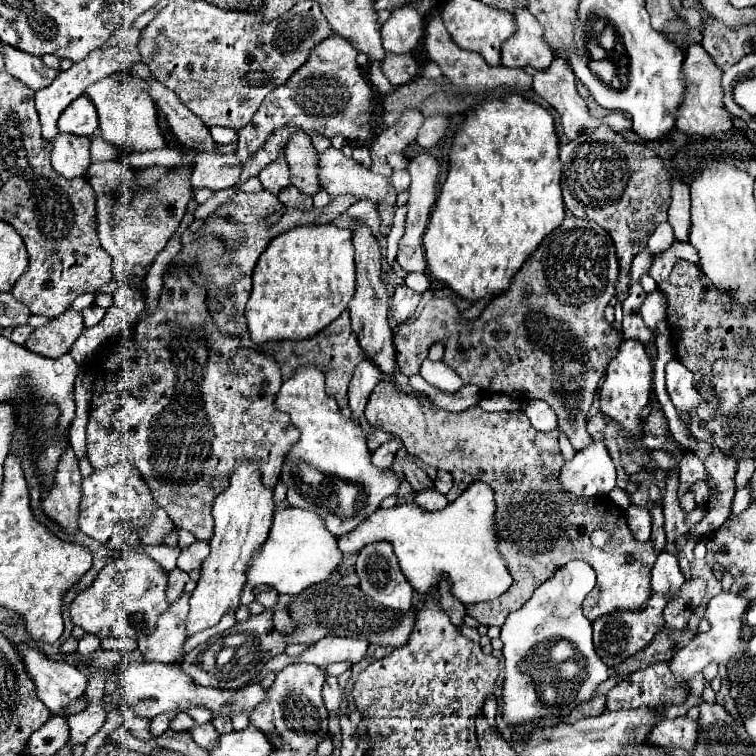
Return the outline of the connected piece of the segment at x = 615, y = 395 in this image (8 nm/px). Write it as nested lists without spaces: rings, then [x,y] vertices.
[[[623,340],[619,344],[619,350],[607,366],[605,382],[599,390],[599,402],[601,402],[601,412],[617,420],[629,436],[639,438],[641,434],[641,418],[639,412],[649,404],[649,394],[653,388],[653,364],[651,358],[645,352],[645,346],[639,340]]]

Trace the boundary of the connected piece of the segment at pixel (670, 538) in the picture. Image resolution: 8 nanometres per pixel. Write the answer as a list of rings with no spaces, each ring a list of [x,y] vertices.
[[[671,468],[667,478],[665,478],[665,494],[661,500],[663,514],[665,514],[665,532],[667,532],[667,542],[675,542],[679,536],[689,532],[689,526],[693,522],[699,522],[703,518],[703,508],[695,508],[693,512],[685,514],[679,508],[679,468]]]

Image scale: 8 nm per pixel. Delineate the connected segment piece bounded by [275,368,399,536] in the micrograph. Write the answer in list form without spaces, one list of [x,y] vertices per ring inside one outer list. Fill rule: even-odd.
[[[301,368],[297,374],[283,382],[279,394],[275,396],[275,406],[291,416],[291,422],[301,432],[301,438],[297,446],[293,446],[285,458],[281,480],[287,484],[287,502],[297,508],[307,508],[321,518],[325,518],[325,524],[329,526],[329,532],[335,536],[347,534],[353,528],[357,528],[365,518],[369,518],[387,496],[393,496],[399,490],[399,478],[393,470],[381,470],[373,466],[371,462],[371,450],[367,448],[365,432],[363,428],[351,420],[345,418],[333,398],[325,394],[325,376],[317,368]],[[307,464],[309,468],[321,472],[323,480],[317,484],[317,488],[307,486],[301,480],[301,466]],[[345,482],[351,486],[357,486],[357,508],[343,508],[343,510],[331,510],[329,498],[335,494],[335,484]]]

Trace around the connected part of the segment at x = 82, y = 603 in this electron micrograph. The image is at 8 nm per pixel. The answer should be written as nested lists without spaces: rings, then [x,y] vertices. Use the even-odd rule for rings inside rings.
[[[141,552],[123,554],[115,560],[111,560],[97,574],[93,584],[75,596],[75,600],[69,606],[71,608],[71,620],[73,620],[73,624],[81,626],[85,632],[97,634],[99,638],[105,638],[105,636],[117,636],[117,638],[147,636],[155,630],[155,622],[157,622],[159,614],[169,608],[169,602],[165,598],[165,588],[167,588],[167,572],[155,560],[151,560],[149,556],[145,556]]]

